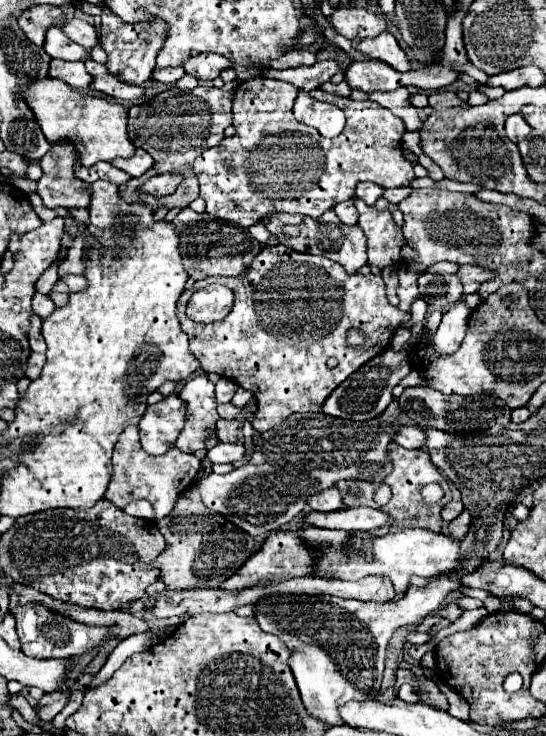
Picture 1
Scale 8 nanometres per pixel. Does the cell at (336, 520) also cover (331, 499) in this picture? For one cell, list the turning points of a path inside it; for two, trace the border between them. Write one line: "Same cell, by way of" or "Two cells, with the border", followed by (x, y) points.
Two cells, with the border (308, 510), (333, 512), (336, 510), (341, 510), (344, 507)

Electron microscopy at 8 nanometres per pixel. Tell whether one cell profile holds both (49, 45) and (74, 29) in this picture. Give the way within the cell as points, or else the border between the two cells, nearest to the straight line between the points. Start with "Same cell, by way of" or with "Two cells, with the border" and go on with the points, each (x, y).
Two cells, with the border (59, 24), (60, 30), (72, 42), (83, 46), (88, 52)

